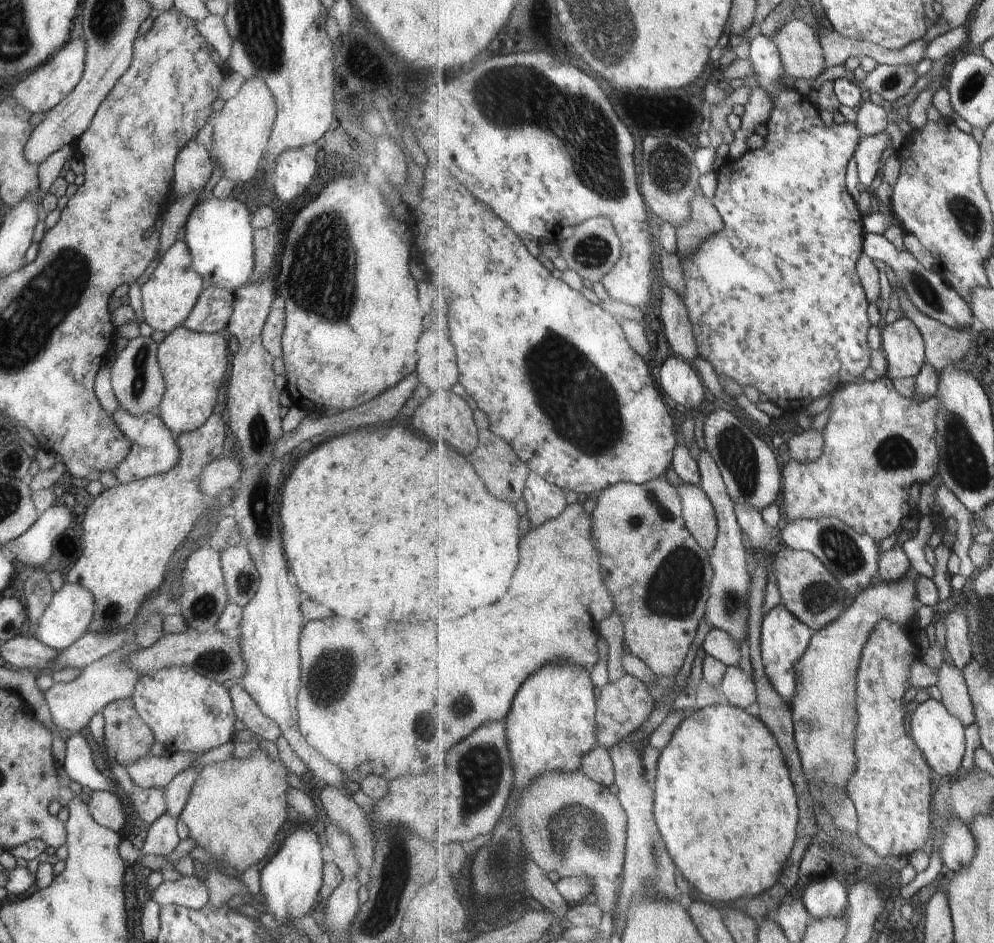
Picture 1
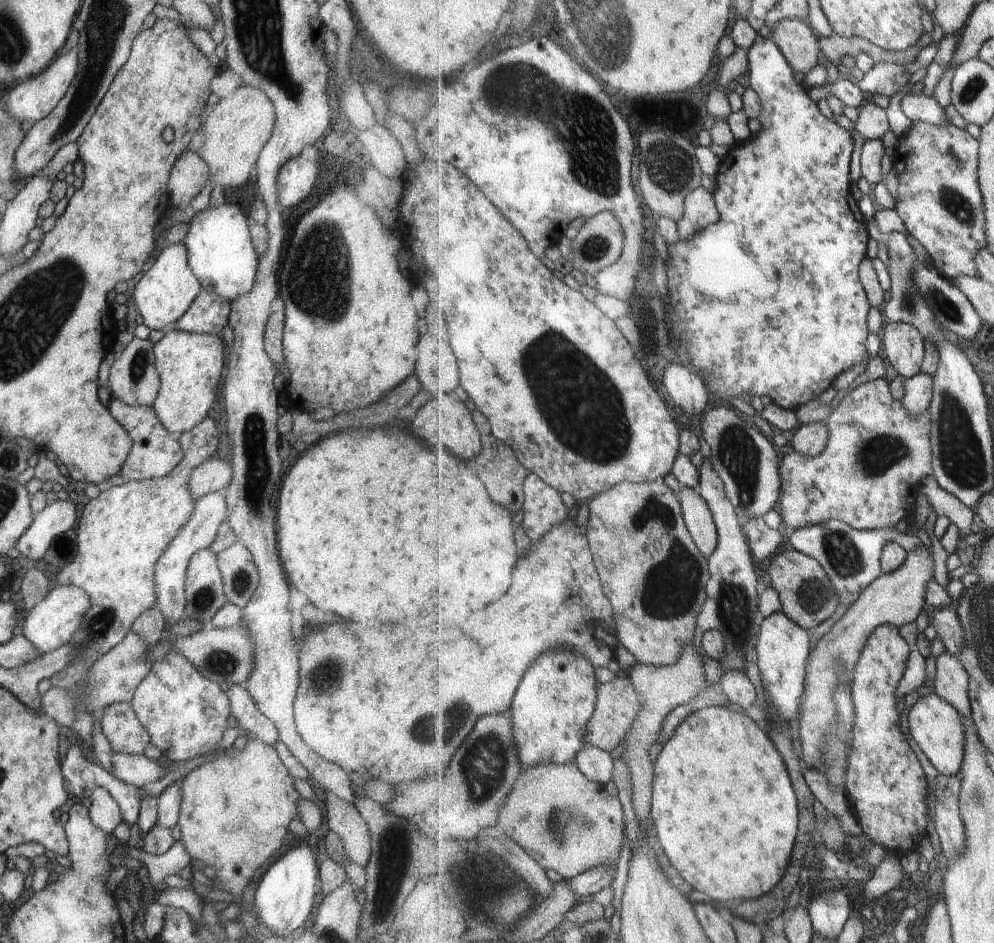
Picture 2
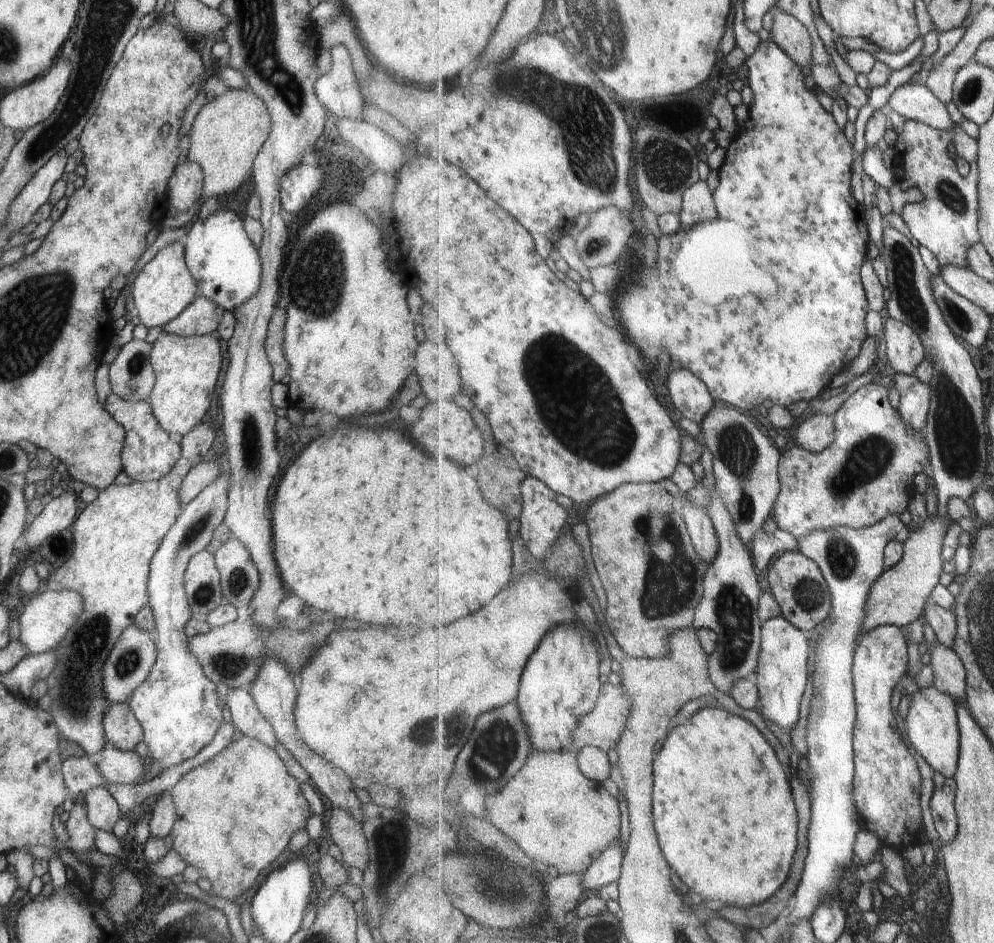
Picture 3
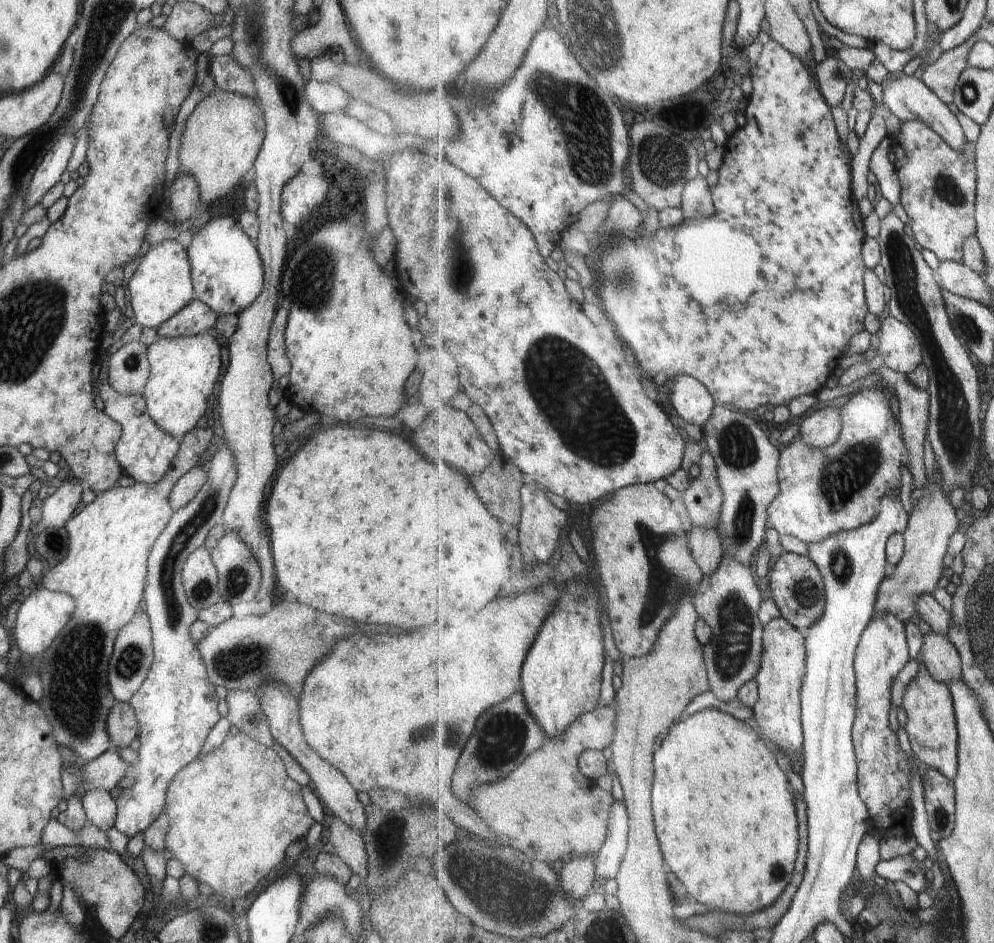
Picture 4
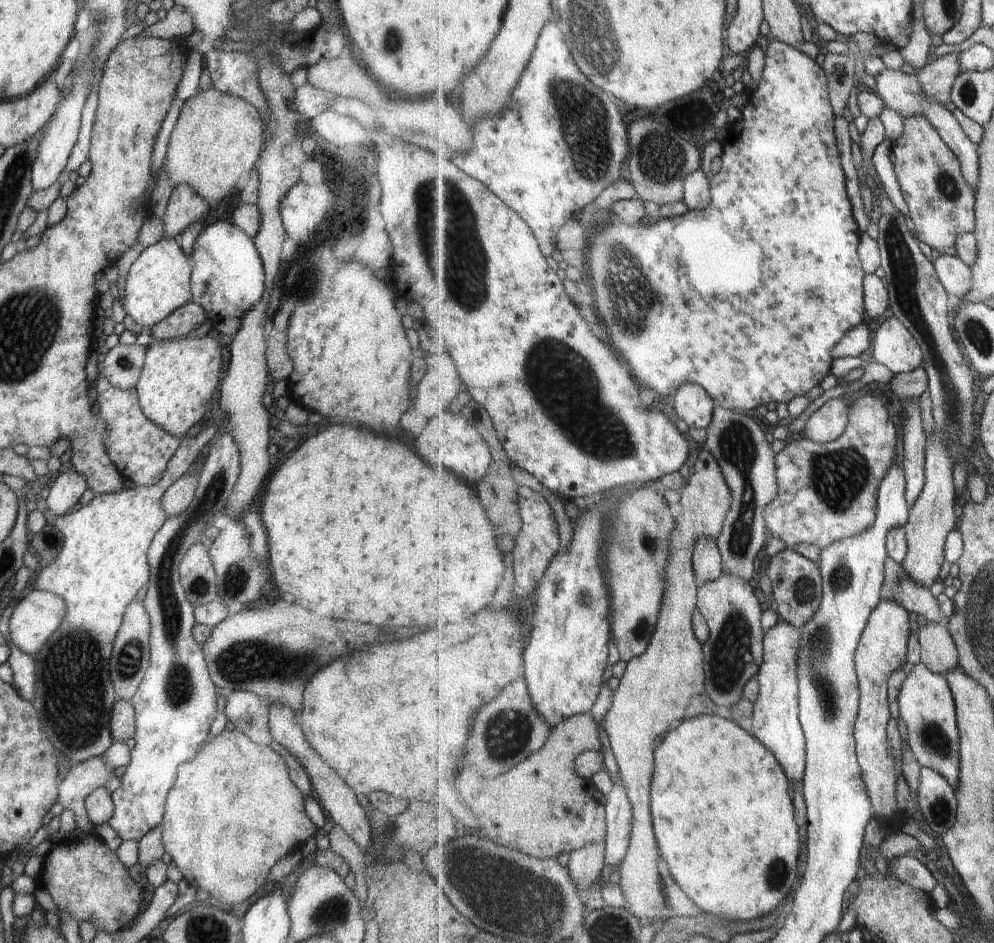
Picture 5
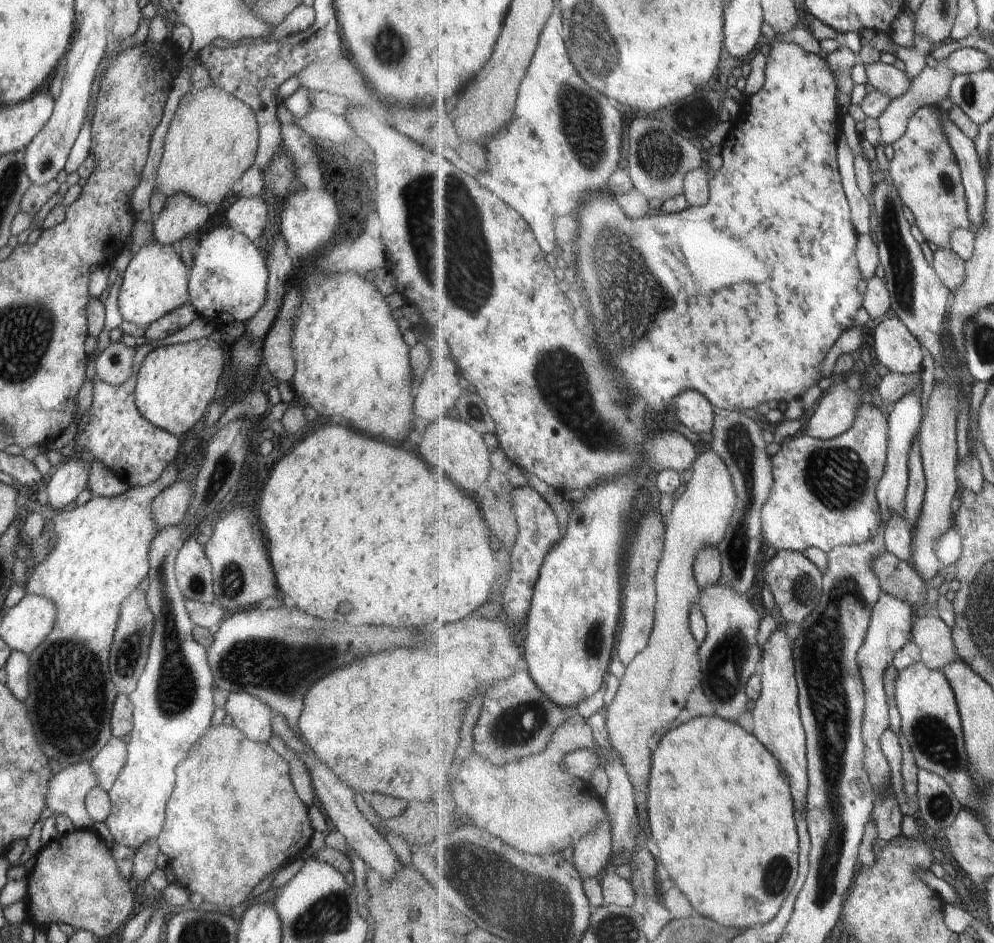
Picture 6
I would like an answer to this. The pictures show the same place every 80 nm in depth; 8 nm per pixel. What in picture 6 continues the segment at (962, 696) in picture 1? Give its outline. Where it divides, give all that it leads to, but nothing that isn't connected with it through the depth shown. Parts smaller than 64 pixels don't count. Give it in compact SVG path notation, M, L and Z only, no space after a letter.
M937 615L915 619L912 641L919 648L922 662L934 670L942 670L958 658L952 630Z

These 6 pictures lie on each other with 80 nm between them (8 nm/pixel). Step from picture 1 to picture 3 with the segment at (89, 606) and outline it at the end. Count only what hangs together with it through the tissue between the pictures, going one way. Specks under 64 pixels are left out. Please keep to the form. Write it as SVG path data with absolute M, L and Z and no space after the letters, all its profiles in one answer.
M41 589L25 600L23 610L18 616L20 628L18 639L31 654L54 649L61 642L69 627L77 620L81 611L82 598L77 591Z

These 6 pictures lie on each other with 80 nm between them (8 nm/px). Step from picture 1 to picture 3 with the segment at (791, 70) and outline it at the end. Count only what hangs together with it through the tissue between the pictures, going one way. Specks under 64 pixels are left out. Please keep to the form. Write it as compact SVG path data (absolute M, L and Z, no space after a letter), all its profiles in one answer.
M775 6L772 11L774 18L772 41L803 68L813 66L814 45L807 27L779 6Z

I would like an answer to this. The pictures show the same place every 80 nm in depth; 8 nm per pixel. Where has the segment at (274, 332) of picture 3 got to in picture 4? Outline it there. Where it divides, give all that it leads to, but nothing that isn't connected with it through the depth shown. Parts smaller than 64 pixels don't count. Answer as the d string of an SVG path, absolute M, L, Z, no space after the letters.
M275 310L273 321L268 331L266 343L266 362L269 364L275 383L290 370L289 360L284 352L284 329L287 321L287 310Z

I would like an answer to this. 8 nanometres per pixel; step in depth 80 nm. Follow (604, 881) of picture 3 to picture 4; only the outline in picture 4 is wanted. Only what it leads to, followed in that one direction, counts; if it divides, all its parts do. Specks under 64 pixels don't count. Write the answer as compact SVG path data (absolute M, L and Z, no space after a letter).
M616 801L613 804L613 822L611 822L609 842L594 860L596 880L616 879L619 875L628 850L629 832L630 817L627 816L625 802Z

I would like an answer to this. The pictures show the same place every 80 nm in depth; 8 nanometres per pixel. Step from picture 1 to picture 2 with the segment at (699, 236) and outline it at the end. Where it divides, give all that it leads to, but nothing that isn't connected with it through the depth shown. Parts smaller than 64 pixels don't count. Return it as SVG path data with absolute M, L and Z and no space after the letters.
M699 186L685 198L685 215L678 223L680 238L689 240L699 230L717 224L719 220L721 220L721 209L715 203L714 194L705 186Z

